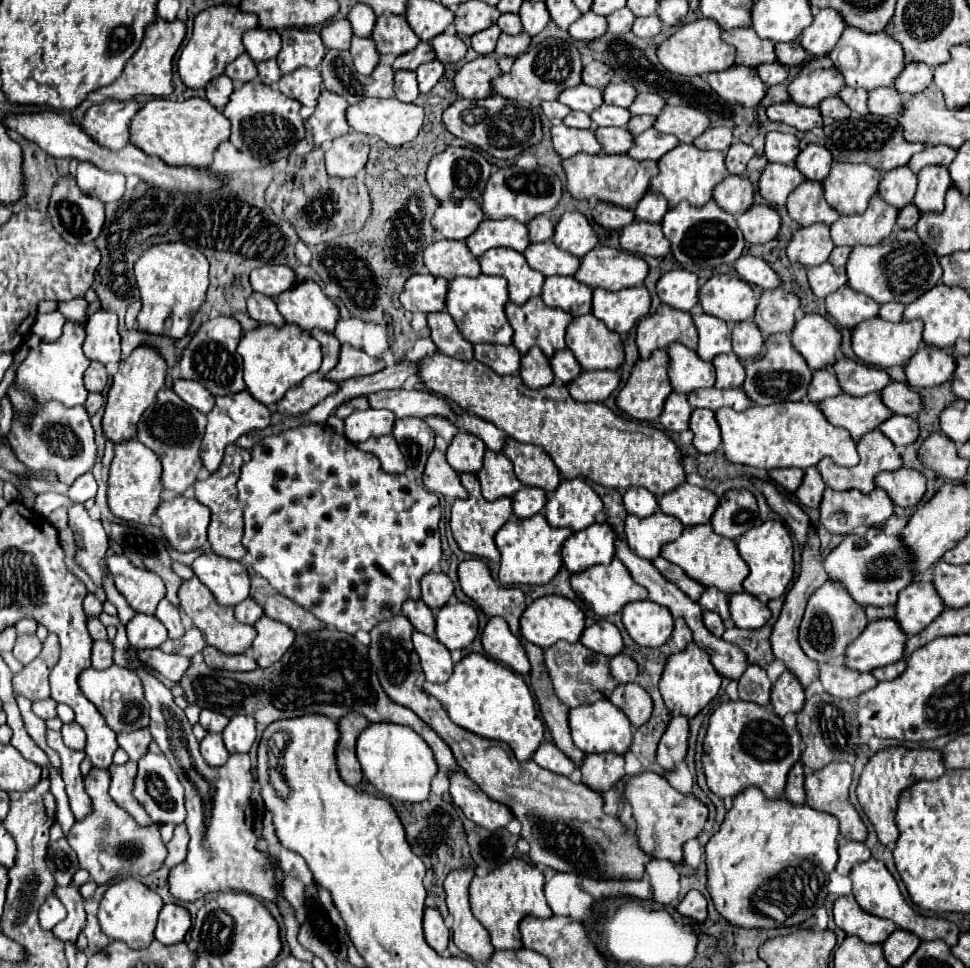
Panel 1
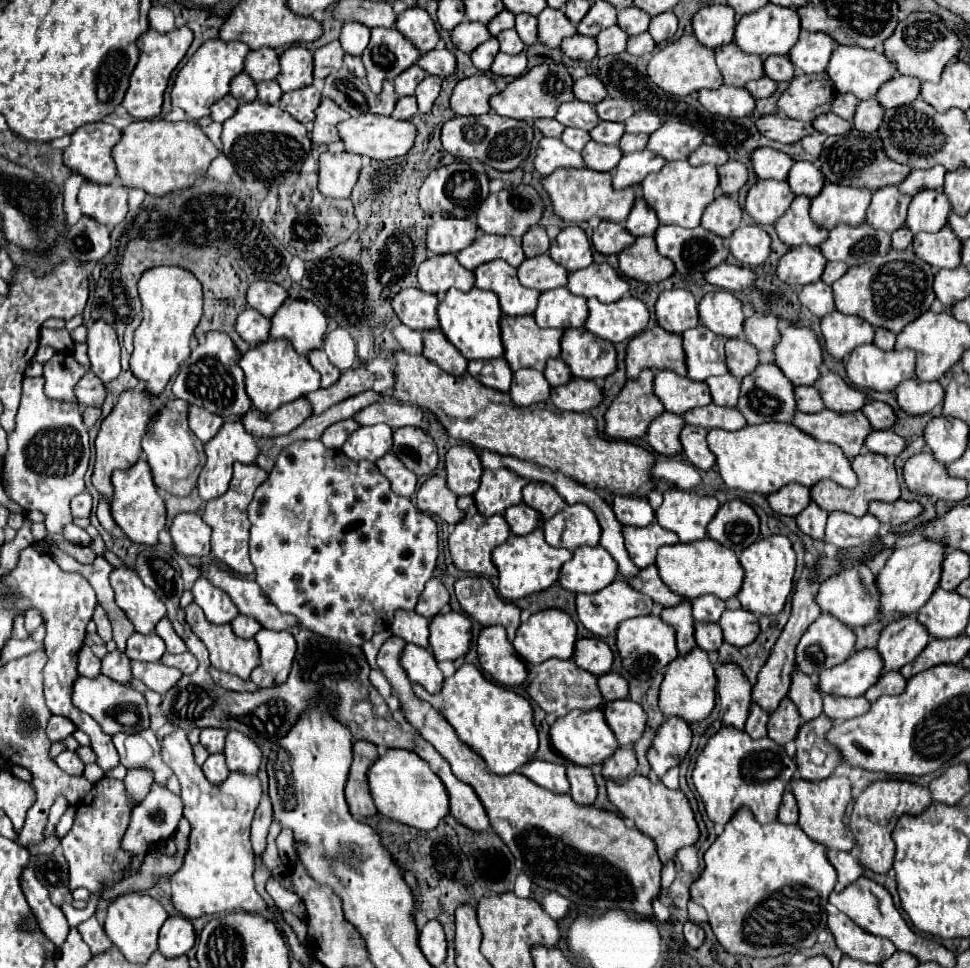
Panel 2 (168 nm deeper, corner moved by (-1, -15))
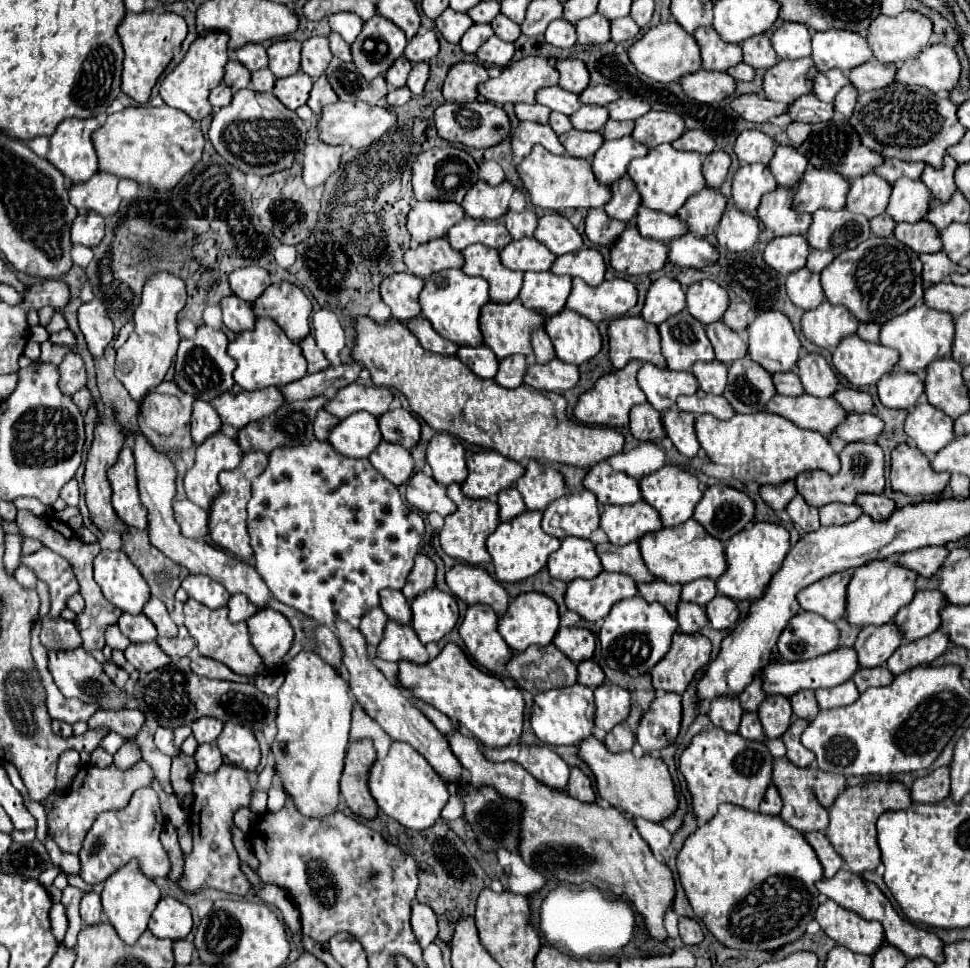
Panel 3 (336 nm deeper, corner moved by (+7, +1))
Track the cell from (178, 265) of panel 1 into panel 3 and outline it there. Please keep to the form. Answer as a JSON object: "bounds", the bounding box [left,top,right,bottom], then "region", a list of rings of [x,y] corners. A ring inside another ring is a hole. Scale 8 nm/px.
{"bounds":[115,270,187,402],"region":[[[163,270],[163,272],[151,274],[143,286],[141,304],[133,314],[135,328],[129,340],[117,350],[117,364],[115,364],[115,376],[123,382],[131,398],[137,402],[141,402],[147,390],[155,388],[165,378],[171,366],[171,360],[179,344],[177,314],[185,306],[185,300],[187,300],[185,282],[171,272]]]}

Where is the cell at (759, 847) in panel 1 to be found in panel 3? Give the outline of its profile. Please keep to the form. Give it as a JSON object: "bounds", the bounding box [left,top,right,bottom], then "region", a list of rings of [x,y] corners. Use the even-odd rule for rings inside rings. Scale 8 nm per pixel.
{"bounds":[677,804,823,950],"region":[[[719,804],[719,810],[717,814],[701,828],[697,828],[697,832],[693,832],[679,856],[677,856],[677,872],[679,872],[679,880],[683,884],[683,890],[689,898],[689,904],[693,906],[695,914],[705,922],[707,930],[721,942],[725,944],[727,948],[737,948],[737,950],[777,950],[781,948],[783,944],[787,942],[793,942],[797,938],[801,938],[805,934],[805,926],[809,920],[815,918],[815,910],[819,906],[817,902],[817,896],[819,896],[819,890],[815,888],[815,882],[823,878],[823,868],[821,868],[821,862],[817,860],[817,854],[813,852],[811,844],[807,842],[807,838],[797,832],[795,828],[791,828],[787,822],[783,822],[781,816],[769,816],[769,814],[761,814],[761,812],[751,812],[751,810],[745,810],[745,808],[739,808],[735,804]]]}

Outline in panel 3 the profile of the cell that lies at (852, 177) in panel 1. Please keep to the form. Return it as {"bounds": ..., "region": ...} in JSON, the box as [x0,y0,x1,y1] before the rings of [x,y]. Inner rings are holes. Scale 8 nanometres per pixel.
{"bounds":[795,166,849,214],"region":[[[809,166],[797,192],[795,192],[795,210],[813,214],[819,208],[825,210],[843,210],[849,194],[849,182],[837,172],[819,170]]]}

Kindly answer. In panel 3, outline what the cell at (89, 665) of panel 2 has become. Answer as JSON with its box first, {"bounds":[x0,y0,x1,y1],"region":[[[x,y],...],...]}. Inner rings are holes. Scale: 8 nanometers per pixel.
{"bounds":[41,616,83,650],"region":[[[45,616],[41,628],[41,644],[47,650],[75,650],[83,644],[83,640],[73,622],[67,622],[63,618],[49,620]]]}

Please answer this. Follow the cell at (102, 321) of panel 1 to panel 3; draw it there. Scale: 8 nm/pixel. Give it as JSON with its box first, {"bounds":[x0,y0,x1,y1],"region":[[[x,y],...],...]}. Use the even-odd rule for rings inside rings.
{"bounds":[79,298,115,358],"region":[[[97,298],[79,306],[79,326],[85,334],[85,342],[89,346],[91,356],[99,358],[107,344],[113,340],[115,330],[105,306]]]}

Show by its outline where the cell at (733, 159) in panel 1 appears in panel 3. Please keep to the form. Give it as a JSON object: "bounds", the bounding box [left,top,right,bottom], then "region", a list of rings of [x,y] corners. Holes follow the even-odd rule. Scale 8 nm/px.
{"bounds":[703,150,731,188],"region":[[[713,150],[711,154],[703,156],[703,176],[707,180],[707,186],[719,188],[725,182],[729,166],[731,166],[731,158],[723,150]]]}

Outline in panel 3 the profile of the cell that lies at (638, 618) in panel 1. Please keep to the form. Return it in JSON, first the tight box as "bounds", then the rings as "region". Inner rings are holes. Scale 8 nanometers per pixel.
{"bounds":[599,596,677,676],"region":[[[641,596],[619,600],[617,604],[613,604],[609,616],[599,630],[601,652],[607,660],[607,666],[613,670],[621,670],[631,676],[647,674],[665,656],[665,652],[669,652],[671,636],[675,634],[675,630],[677,620],[669,616],[669,612],[665,612],[661,604],[649,604],[641,600]]]}

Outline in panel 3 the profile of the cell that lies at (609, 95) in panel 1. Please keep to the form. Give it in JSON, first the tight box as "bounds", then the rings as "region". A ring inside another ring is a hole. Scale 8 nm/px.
{"bounds":[579,84,619,106],"region":[[[591,84],[579,94],[579,100],[583,104],[597,104],[597,106],[607,106],[607,104],[615,102],[617,98],[619,98],[619,94],[607,84]]]}

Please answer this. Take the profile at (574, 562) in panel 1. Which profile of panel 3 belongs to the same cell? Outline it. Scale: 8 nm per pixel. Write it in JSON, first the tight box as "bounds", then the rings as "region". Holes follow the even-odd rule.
{"bounds":[549,536,603,582],"region":[[[567,536],[561,548],[549,556],[549,574],[557,580],[571,582],[575,578],[595,578],[603,572],[595,544],[585,538]]]}

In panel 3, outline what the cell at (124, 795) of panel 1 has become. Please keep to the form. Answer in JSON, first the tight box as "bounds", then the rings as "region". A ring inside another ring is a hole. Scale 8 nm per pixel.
{"bounds":[115,740,143,770],"region":[[[129,740],[129,742],[125,742],[119,750],[117,750],[117,754],[115,754],[115,766],[119,768],[119,770],[129,770],[129,768],[133,768],[137,762],[141,762],[143,758],[141,758],[141,748],[139,748],[139,744],[135,742],[135,740]]]}

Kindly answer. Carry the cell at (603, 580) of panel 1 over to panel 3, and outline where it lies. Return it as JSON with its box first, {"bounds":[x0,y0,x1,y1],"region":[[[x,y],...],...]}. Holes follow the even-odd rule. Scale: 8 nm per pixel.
{"bounds":[565,572,637,622],"region":[[[601,572],[593,580],[577,578],[569,582],[565,604],[569,610],[581,614],[589,622],[605,618],[617,600],[637,596],[633,578],[615,572]]]}

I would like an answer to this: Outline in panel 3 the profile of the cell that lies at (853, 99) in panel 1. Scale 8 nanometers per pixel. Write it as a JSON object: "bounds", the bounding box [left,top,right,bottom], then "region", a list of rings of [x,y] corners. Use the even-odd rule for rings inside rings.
{"bounds":[813,70,849,102],"region":[[[833,70],[833,72],[819,72],[813,80],[815,86],[815,96],[823,102],[833,102],[837,92],[849,84],[849,78],[845,72],[841,70]]]}

